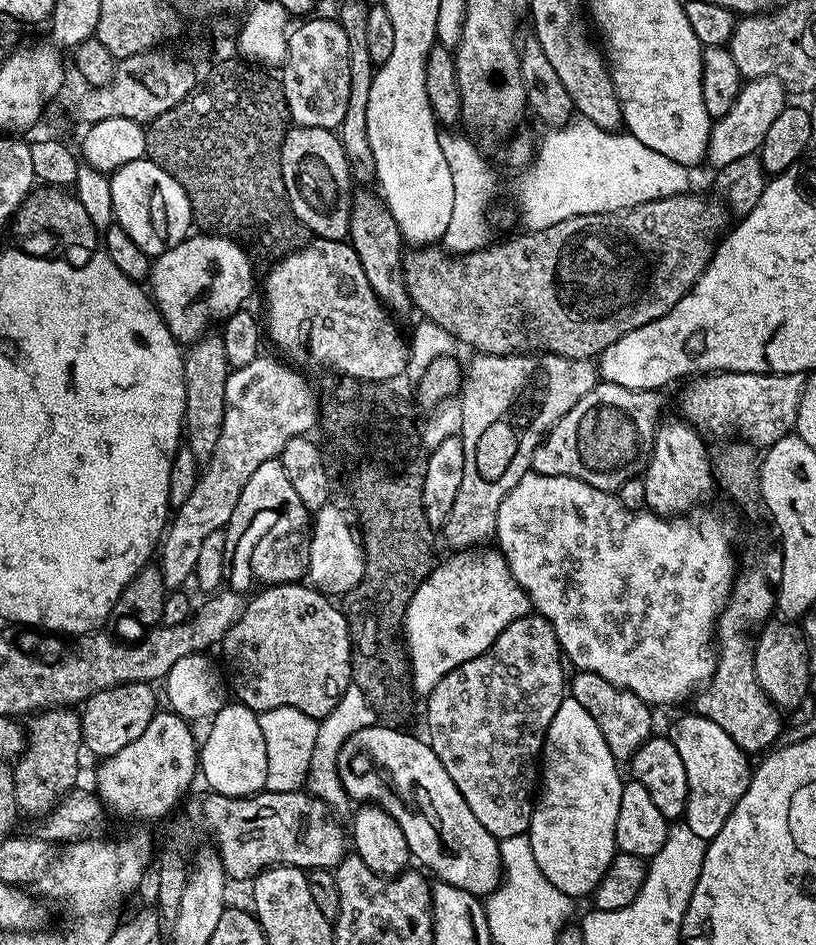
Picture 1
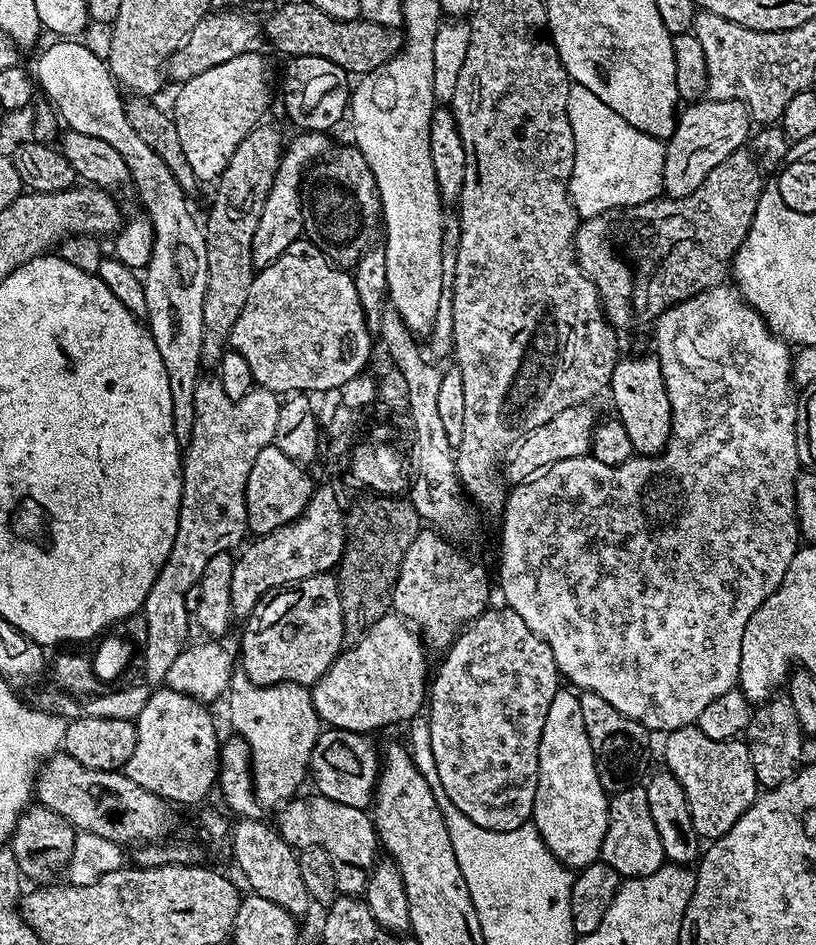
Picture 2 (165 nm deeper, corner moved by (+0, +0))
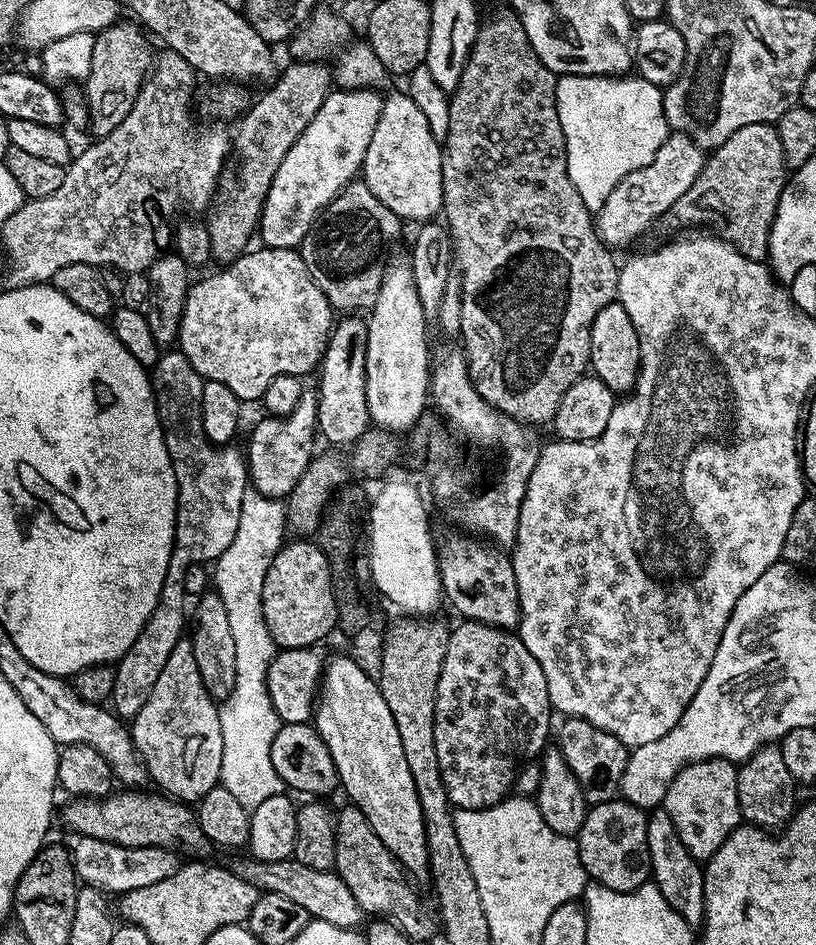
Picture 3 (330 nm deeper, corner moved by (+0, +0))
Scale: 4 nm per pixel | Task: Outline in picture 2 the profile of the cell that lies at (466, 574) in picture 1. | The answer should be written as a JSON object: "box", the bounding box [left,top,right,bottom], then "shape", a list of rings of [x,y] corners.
{"box":[311,614,430,734],"shape":[[[389,614],[378,618],[378,622],[374,622],[374,626],[370,626],[359,640],[345,647],[330,670],[326,670],[326,674],[322,674],[322,678],[311,685],[314,710],[329,728],[365,734],[372,734],[375,728],[384,728],[387,724],[400,724],[419,712],[421,715],[430,692],[430,668],[428,672],[428,660],[424,657],[424,652],[426,653],[426,648],[421,637],[403,616]]]}

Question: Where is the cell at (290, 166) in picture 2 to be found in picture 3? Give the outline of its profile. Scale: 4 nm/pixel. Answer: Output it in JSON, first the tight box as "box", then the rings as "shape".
{"box":[258,86,384,249],"shape":[[[368,86],[329,92],[326,102],[322,102],[322,110],[318,110],[318,114],[314,114],[314,119],[310,121],[310,126],[306,126],[306,130],[298,134],[298,142],[294,142],[286,158],[282,158],[282,166],[278,166],[274,182],[270,182],[270,194],[266,194],[258,229],[258,240],[263,247],[299,249],[300,243],[304,241],[306,234],[316,223],[316,217],[323,212],[326,205],[347,184],[361,175],[366,146],[370,146],[370,138],[374,138],[374,126],[378,126],[380,111],[384,105],[384,96],[376,92],[379,91]]]}

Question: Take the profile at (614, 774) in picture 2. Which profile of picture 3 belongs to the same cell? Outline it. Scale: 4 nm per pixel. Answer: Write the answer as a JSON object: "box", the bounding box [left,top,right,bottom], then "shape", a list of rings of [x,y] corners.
{"box":[554,719,629,805],"shape":[[[565,719],[564,725],[555,733],[554,740],[558,745],[566,766],[577,779],[585,801],[589,805],[601,804],[607,800],[617,799],[622,782],[622,770],[626,770],[629,748],[618,738],[582,719]]]}

